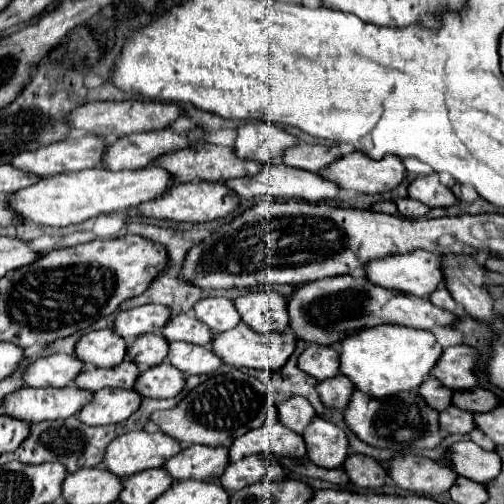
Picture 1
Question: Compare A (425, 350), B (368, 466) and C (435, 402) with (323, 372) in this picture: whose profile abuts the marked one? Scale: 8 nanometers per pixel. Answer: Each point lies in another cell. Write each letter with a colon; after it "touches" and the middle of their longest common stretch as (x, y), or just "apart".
A: touches (338, 359)
B: apart
C: apart

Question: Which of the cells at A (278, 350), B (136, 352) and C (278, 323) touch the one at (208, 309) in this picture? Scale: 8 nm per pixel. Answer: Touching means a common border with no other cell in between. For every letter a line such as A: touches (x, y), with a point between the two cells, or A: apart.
A: touches (228, 329)
B: apart
C: touches (236, 311)

